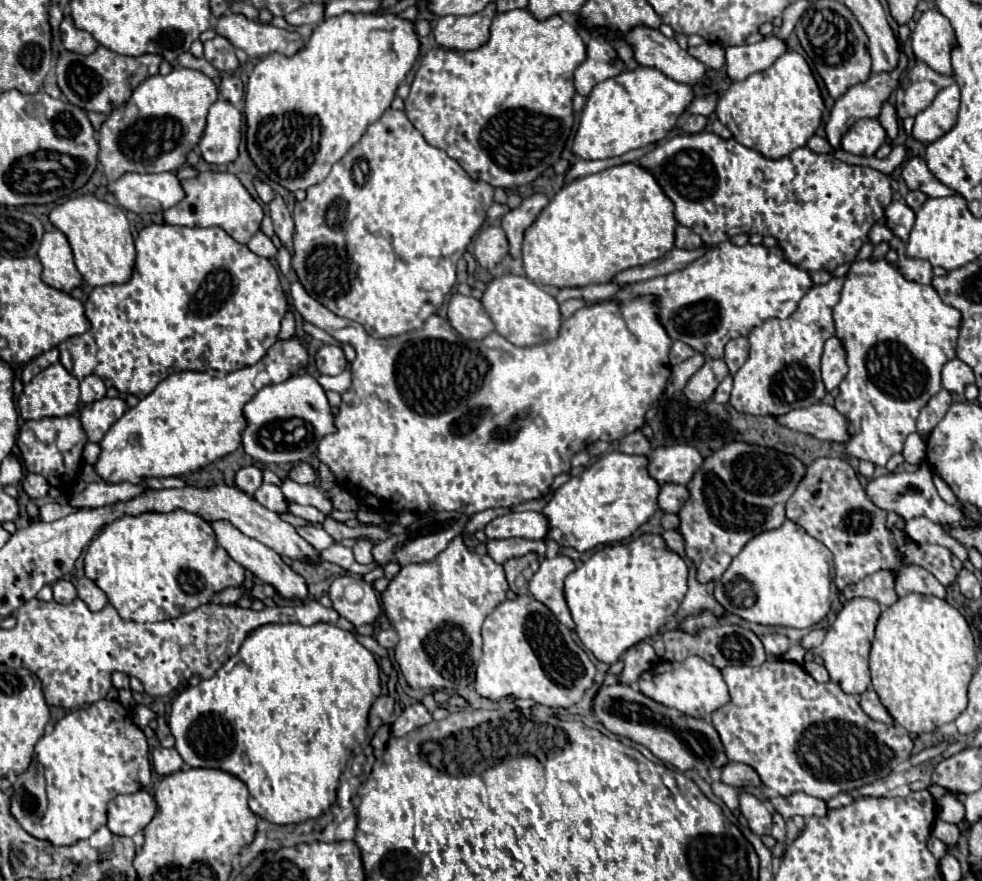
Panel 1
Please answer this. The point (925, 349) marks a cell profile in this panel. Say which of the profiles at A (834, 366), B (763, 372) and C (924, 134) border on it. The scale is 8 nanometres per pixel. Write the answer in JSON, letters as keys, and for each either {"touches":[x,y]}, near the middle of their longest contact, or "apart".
{"A":{"touches":[845,358]},"B":{"touches":[836,304]},"C":"apart"}

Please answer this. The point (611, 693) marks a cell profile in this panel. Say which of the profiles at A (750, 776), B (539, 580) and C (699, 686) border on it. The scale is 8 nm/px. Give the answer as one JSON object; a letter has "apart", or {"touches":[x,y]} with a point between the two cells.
{"A":{"touches":[722,769]},"B":"apart","C":{"touches":[670,707]}}

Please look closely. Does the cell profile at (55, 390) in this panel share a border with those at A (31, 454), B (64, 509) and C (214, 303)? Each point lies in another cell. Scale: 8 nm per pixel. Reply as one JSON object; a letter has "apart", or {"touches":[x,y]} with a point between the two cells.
{"A":{"touches":[51,417]},"B":"apart","C":{"touches":[67,370]}}

